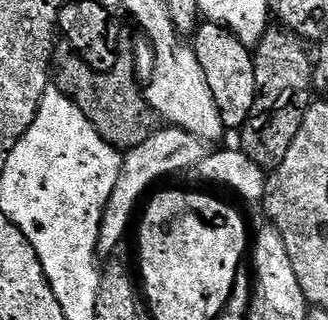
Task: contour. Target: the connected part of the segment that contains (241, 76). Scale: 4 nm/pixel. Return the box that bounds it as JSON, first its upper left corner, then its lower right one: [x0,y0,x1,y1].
[193,21,257,131]

